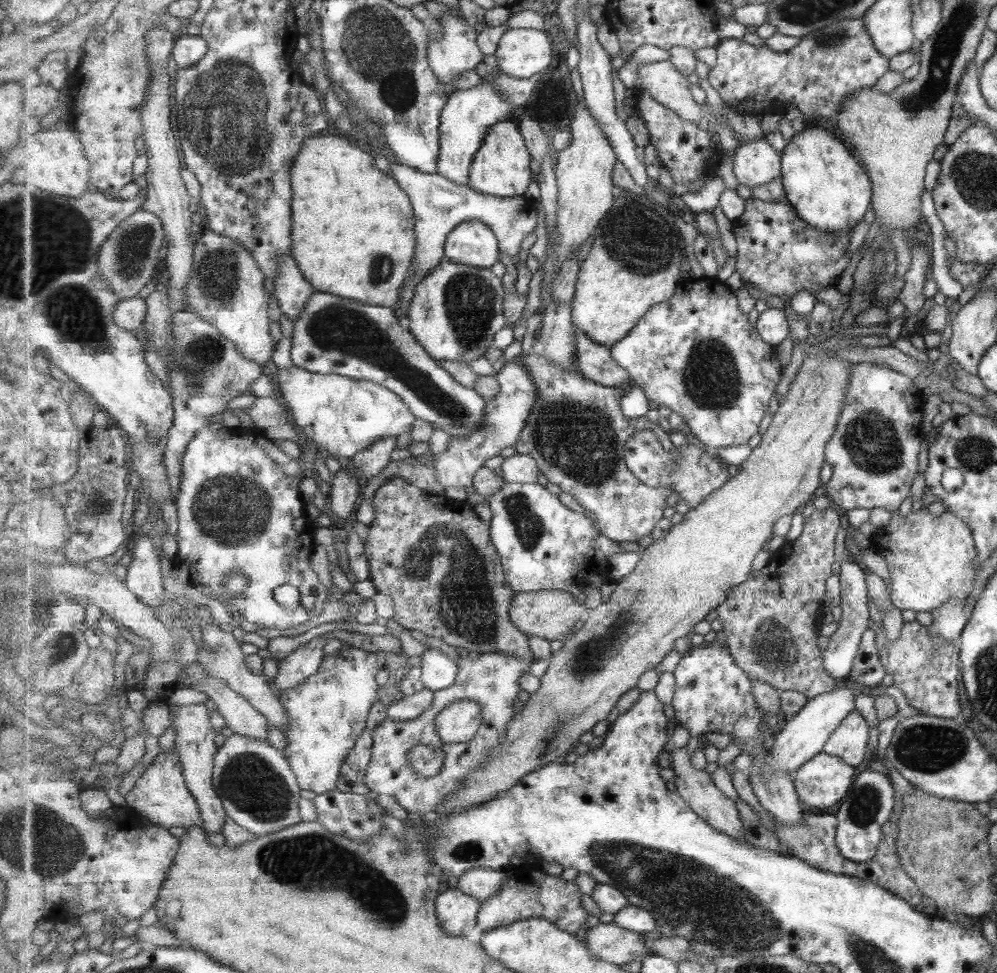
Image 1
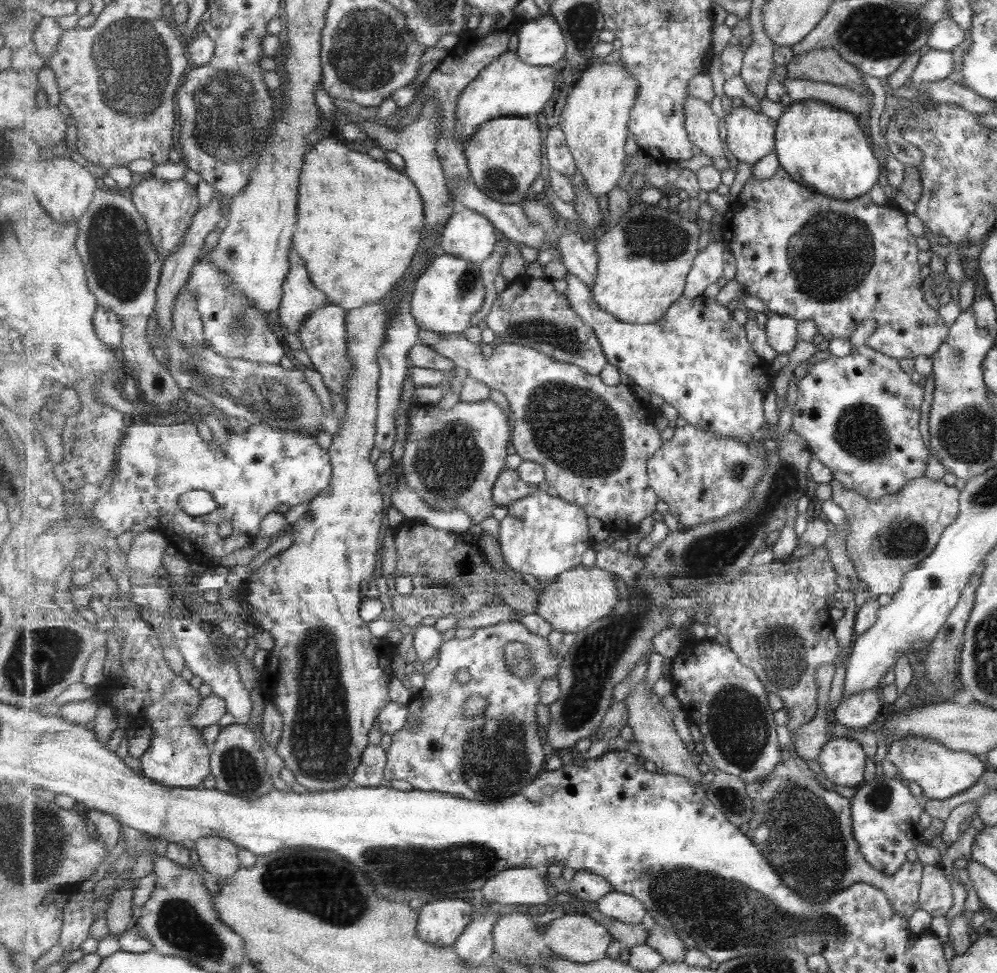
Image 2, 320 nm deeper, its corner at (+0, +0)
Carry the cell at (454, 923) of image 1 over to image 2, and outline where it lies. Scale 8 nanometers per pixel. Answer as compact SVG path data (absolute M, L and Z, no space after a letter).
M447 899L422 907L418 934L437 947L453 947L471 925L473 906L463 899Z

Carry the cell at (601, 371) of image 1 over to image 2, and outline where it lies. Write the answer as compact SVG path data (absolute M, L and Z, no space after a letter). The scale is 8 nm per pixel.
M522 275L507 290L497 294L485 319L488 328L503 342L530 346L559 362L580 366L589 374L601 374L608 363L594 328L583 322L571 301L556 289L551 280Z

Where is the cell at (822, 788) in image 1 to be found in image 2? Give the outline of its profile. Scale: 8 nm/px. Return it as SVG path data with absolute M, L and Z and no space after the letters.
M830 737L818 758L827 780L839 786L853 787L863 778L865 754L857 740Z

